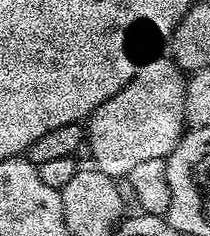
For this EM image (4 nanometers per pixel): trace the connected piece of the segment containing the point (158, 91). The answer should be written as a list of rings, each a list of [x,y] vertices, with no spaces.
[[[160,55],[145,59],[138,74],[114,98],[102,102],[86,121],[91,163],[110,177],[127,177],[134,166],[150,158],[168,157],[186,131],[184,107],[188,81],[174,61]]]

